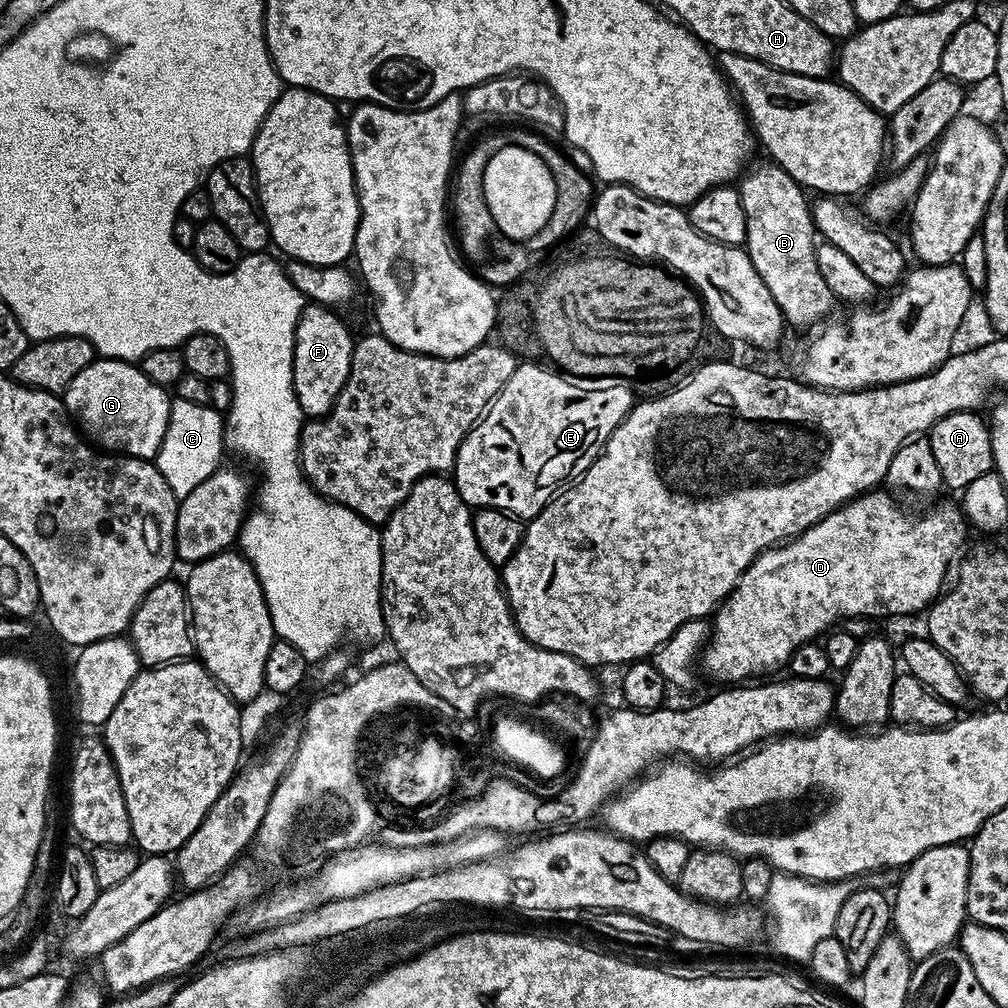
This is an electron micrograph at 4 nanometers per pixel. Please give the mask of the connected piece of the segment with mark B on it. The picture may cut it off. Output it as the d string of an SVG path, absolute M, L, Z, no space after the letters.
M765 162L749 167L739 177L738 191L742 210L746 214L746 238L744 244L758 278L766 282L766 290L778 302L785 321L792 324L815 326L829 315L834 305L830 286L818 270L816 246L818 233L812 222L810 200L805 189L786 170L777 164Z

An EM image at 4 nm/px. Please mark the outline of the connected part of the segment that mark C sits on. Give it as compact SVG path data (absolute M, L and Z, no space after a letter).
M173 399L169 410L169 425L166 426L165 438L162 439L154 463L156 469L166 478L170 490L178 498L183 498L194 490L194 486L202 486L210 474L221 467L220 455L225 455L224 422L222 412L212 404L199 404Z

